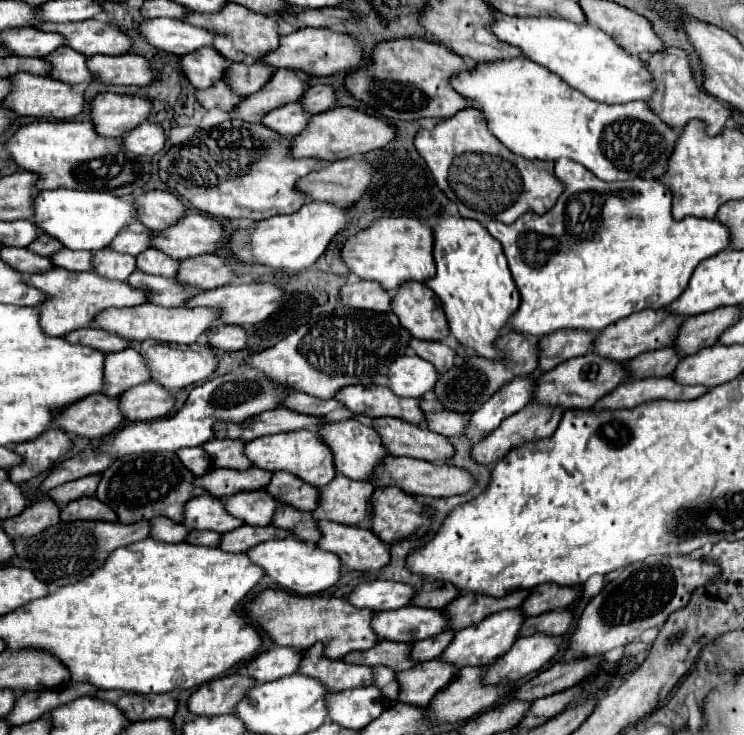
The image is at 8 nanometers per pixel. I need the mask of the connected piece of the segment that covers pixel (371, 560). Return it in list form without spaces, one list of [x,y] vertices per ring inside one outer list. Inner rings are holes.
[[[317,521],[323,531],[317,547],[337,553],[341,565],[355,571],[379,571],[389,563],[389,547],[371,531],[359,525],[339,525],[333,521]]]

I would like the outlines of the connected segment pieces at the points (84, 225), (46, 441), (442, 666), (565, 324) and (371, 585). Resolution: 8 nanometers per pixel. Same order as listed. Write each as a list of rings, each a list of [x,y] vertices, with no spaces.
[[[53,189],[39,191],[33,199],[33,215],[29,217],[35,225],[63,243],[67,249],[99,251],[107,247],[113,237],[131,221],[135,221],[135,207],[129,197],[115,197],[103,191],[77,191],[77,189]]]
[[[57,425],[47,431],[47,435],[39,435],[35,443],[19,443],[13,451],[23,459],[19,467],[11,467],[9,479],[13,483],[23,483],[43,471],[47,471],[55,461],[59,461],[71,447],[71,441],[65,431],[61,431]]]
[[[439,659],[417,663],[411,671],[397,673],[401,689],[399,699],[395,701],[411,703],[413,707],[425,707],[433,695],[443,689],[455,675],[457,669]]]
[[[559,159],[555,163],[555,177],[565,185],[565,191],[561,193],[561,197],[557,199],[557,203],[553,205],[553,209],[549,209],[543,215],[535,215],[533,211],[527,211],[525,215],[521,215],[515,223],[505,225],[499,221],[491,221],[487,223],[487,231],[501,241],[505,257],[509,261],[509,269],[513,273],[513,281],[517,283],[517,289],[521,293],[521,305],[519,311],[515,313],[515,317],[511,315],[511,319],[507,321],[507,327],[513,331],[519,331],[523,335],[531,335],[535,339],[559,331],[559,329],[583,329],[589,333],[599,333],[601,329],[605,329],[607,325],[635,313],[635,311],[643,311],[643,309],[661,309],[667,307],[669,303],[673,303],[687,287],[695,267],[703,261],[713,257],[715,253],[723,251],[727,247],[727,227],[721,225],[719,221],[713,219],[699,219],[699,217],[687,217],[681,221],[675,221],[671,217],[671,193],[667,187],[663,187],[657,179],[655,181],[647,181],[647,179],[629,179],[629,181],[615,181],[615,183],[603,183],[603,179],[591,175],[591,171],[587,171],[583,165],[571,161],[571,159]]]
[[[375,579],[375,581],[357,585],[347,595],[347,601],[351,601],[353,607],[359,607],[359,609],[387,611],[387,609],[399,609],[399,607],[409,605],[413,595],[415,595],[413,585]]]

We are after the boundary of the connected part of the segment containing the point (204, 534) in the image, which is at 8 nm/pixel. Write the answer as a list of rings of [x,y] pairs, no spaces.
[[[191,531],[189,535],[187,535],[187,539],[185,541],[189,541],[189,543],[195,543],[195,545],[207,545],[207,547],[215,547],[215,545],[219,545],[219,533],[215,533],[215,531]]]

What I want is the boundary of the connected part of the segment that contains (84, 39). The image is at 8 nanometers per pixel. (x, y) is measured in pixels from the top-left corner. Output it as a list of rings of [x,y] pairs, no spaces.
[[[87,19],[87,21],[75,21],[75,23],[43,23],[41,31],[53,31],[53,33],[59,33],[63,35],[65,39],[65,45],[71,47],[73,51],[83,51],[83,55],[123,55],[131,49],[131,39],[119,31],[115,25],[111,23],[103,23],[103,21],[97,21],[97,19]]]

